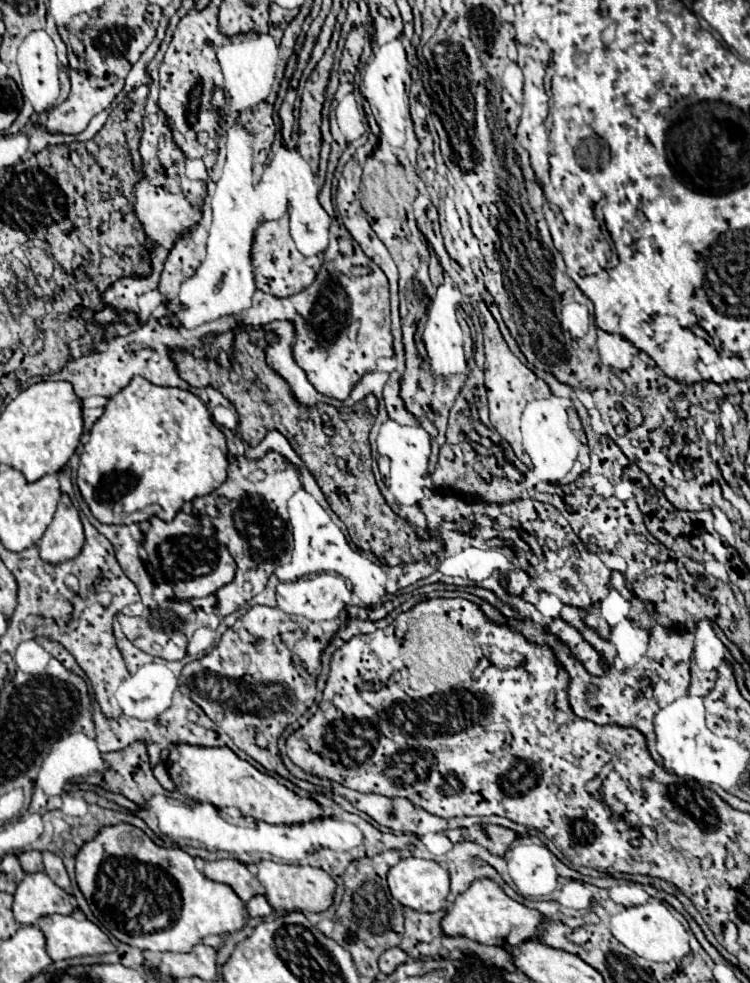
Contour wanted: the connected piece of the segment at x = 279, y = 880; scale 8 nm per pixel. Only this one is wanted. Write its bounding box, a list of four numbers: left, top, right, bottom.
[257,860,335,912]

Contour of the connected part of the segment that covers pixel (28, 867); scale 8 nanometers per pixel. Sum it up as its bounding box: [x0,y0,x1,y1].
[19,850,43,872]

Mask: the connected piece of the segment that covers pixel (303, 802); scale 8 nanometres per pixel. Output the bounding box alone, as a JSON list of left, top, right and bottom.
[167,744,323,824]

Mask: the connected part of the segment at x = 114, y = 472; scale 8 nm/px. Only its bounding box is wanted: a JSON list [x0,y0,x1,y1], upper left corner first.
[77,376,227,524]

